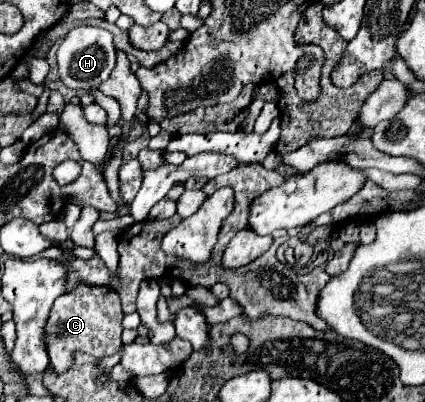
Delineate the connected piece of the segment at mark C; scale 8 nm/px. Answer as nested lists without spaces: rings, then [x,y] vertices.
[[[86,283],[74,285],[70,293],[64,293],[56,299],[46,319],[44,341],[50,355],[50,367],[56,373],[68,371],[78,351],[88,353],[96,359],[104,355],[114,355],[122,345],[122,339],[120,339],[122,317],[124,313],[120,307],[120,295],[112,287],[106,287],[106,285],[98,287],[98,285],[86,285]]]

